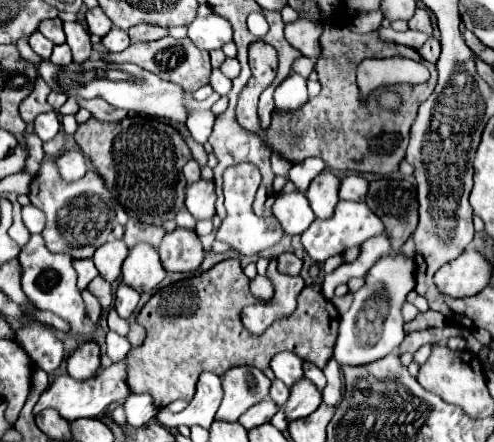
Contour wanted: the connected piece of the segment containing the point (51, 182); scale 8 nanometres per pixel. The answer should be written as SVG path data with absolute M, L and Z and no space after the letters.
M45 160L41 164L39 176L31 182L31 204L35 204L39 210L45 212L47 224L41 232L45 238L45 244L49 252L65 252L71 258L91 258L93 252L103 246L111 236L111 222L109 222L109 208L105 204L107 188L103 178L89 170L81 180L77 182L65 182L53 160Z

